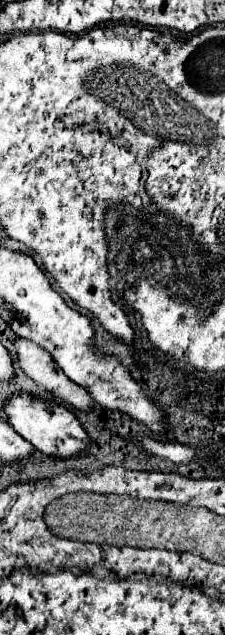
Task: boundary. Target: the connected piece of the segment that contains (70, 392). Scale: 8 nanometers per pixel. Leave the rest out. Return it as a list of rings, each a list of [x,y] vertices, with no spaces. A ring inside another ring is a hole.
[[[18,339],[16,347],[18,365],[34,383],[42,385],[46,391],[56,395],[68,407],[74,407],[78,411],[88,411],[94,407],[94,399],[86,391],[86,387],[72,383],[44,349],[36,347],[26,339]]]

